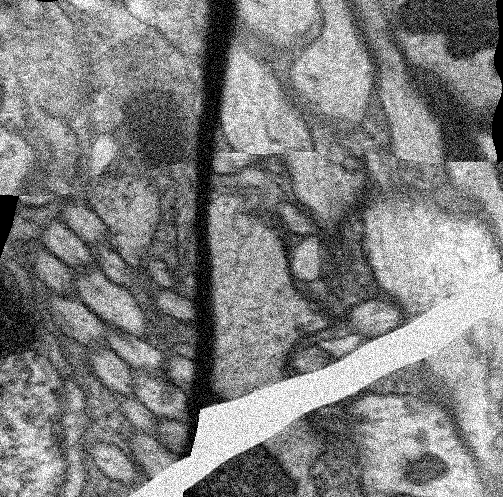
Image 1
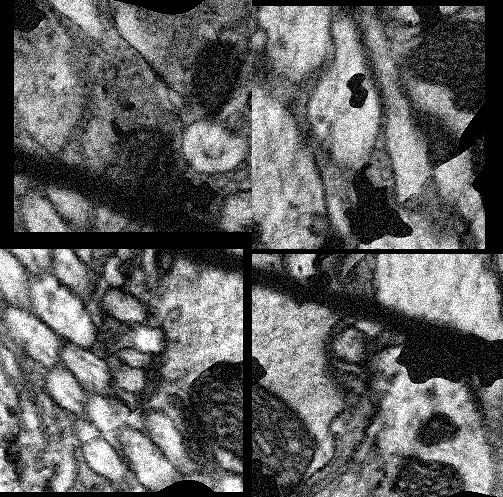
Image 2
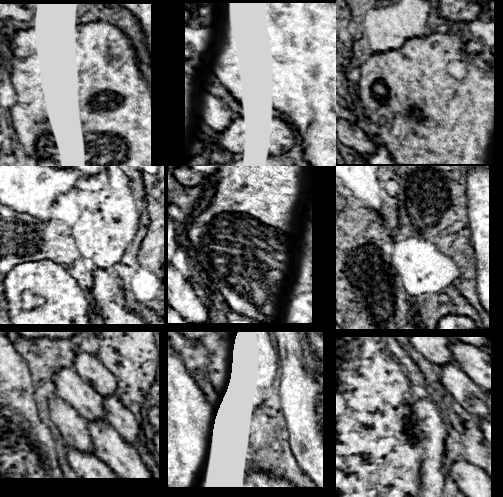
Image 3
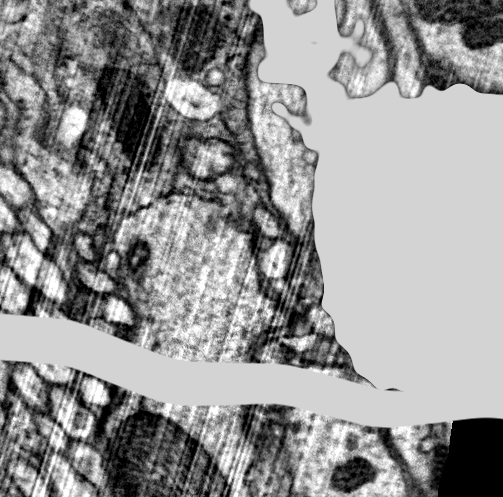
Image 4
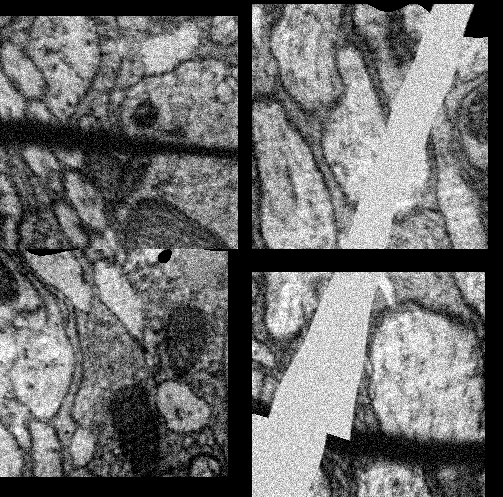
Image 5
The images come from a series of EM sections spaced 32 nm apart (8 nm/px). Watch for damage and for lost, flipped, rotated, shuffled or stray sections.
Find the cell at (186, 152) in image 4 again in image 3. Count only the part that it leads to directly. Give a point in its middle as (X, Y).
(461, 4)

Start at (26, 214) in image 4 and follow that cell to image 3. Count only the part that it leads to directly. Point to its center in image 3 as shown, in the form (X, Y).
(118, 414)

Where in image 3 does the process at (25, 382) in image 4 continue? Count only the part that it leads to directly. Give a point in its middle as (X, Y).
(472, 397)

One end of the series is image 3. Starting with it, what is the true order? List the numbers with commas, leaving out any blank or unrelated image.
3, 5, 2, 1, 4

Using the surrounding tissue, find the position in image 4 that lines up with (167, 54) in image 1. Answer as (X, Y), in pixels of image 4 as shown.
(137, 34)

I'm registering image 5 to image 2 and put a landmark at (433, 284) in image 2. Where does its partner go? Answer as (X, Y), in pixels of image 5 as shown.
(423, 387)

